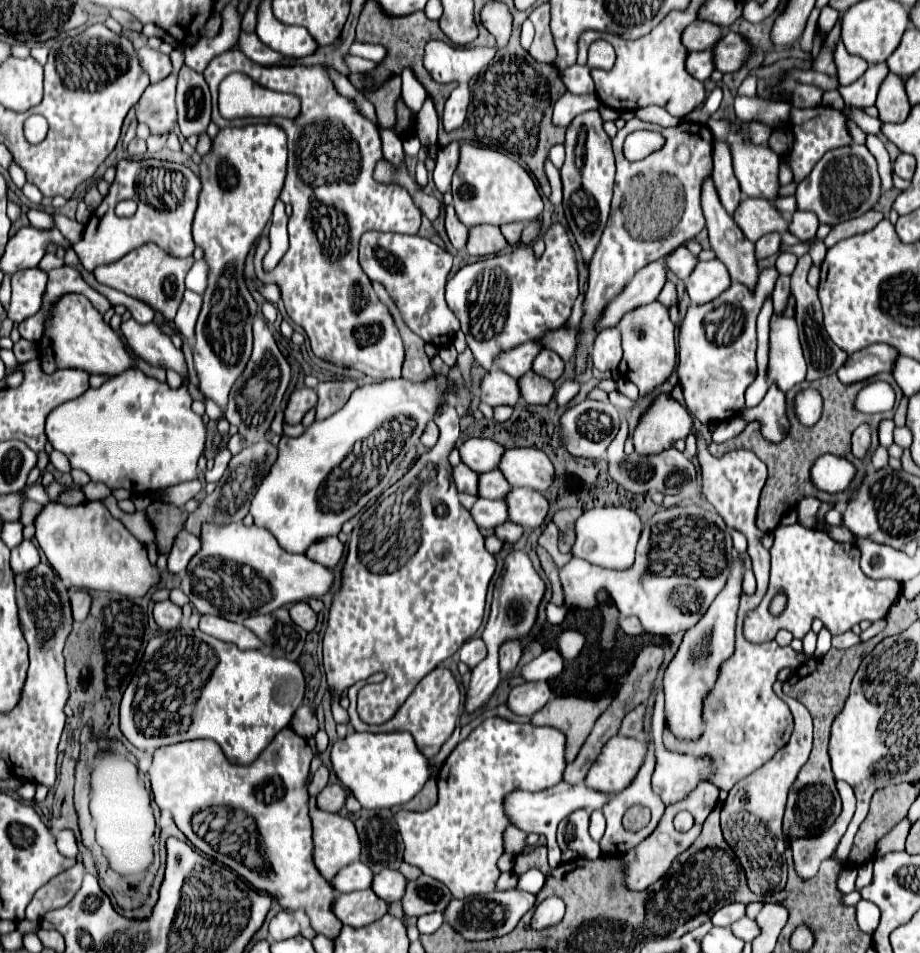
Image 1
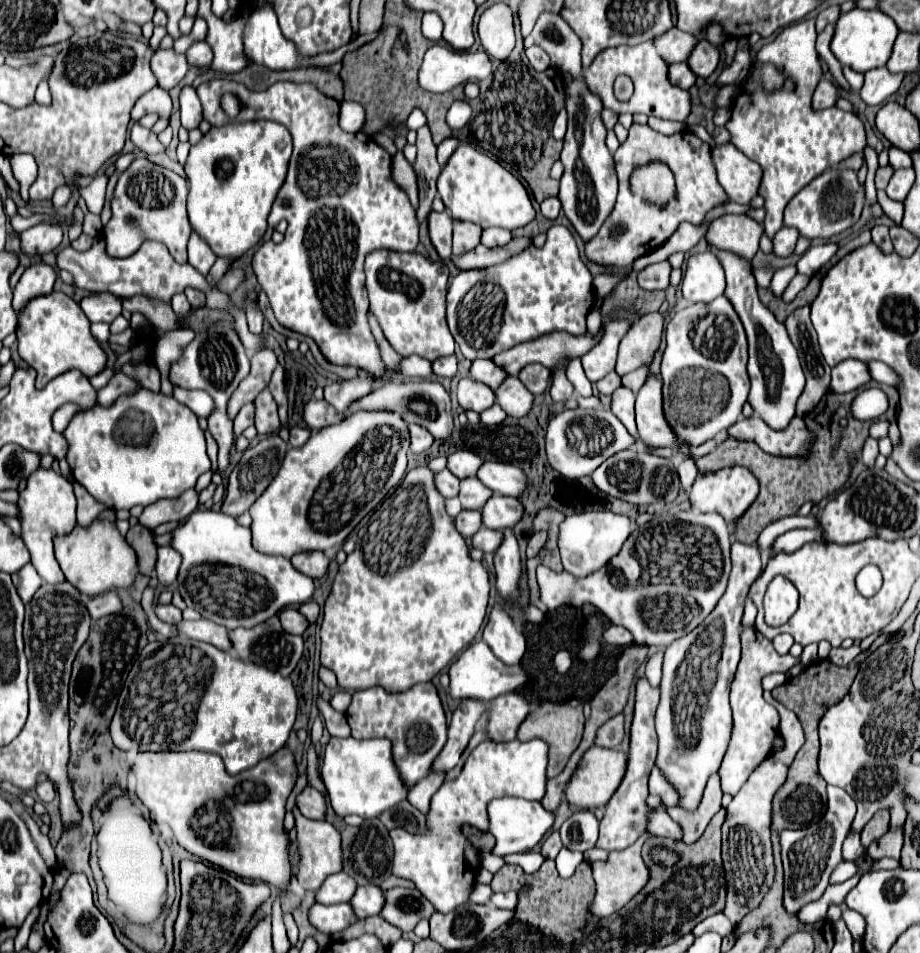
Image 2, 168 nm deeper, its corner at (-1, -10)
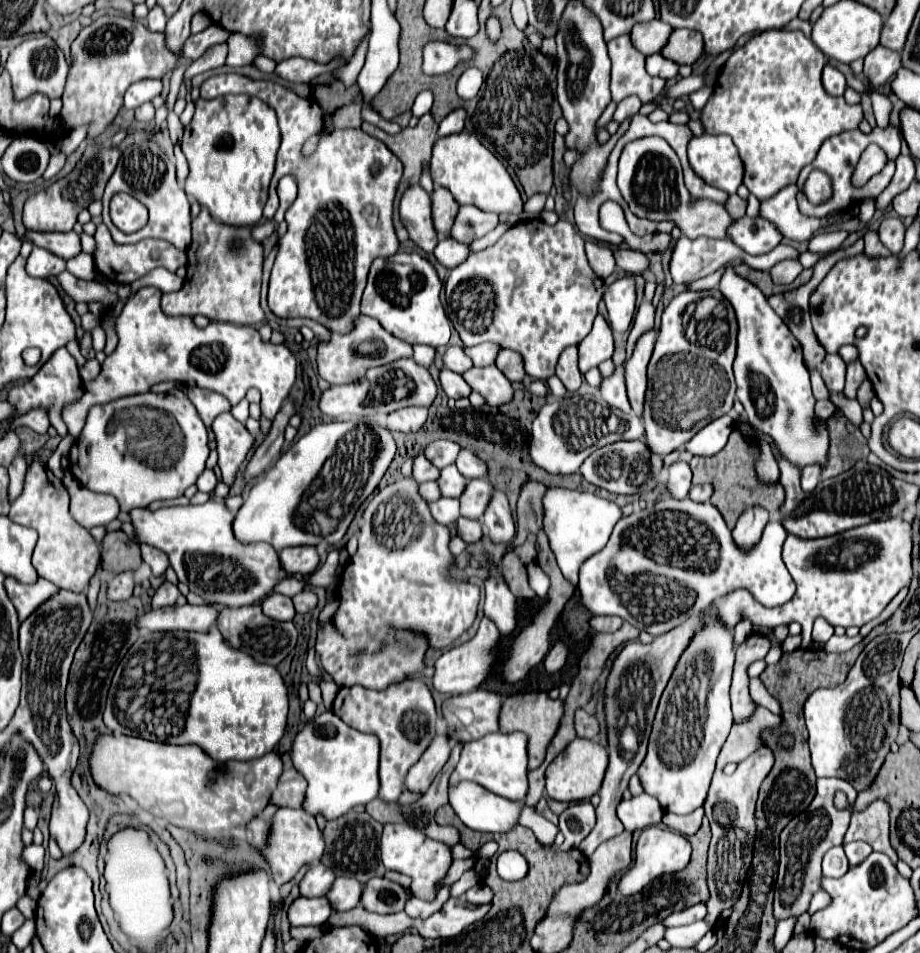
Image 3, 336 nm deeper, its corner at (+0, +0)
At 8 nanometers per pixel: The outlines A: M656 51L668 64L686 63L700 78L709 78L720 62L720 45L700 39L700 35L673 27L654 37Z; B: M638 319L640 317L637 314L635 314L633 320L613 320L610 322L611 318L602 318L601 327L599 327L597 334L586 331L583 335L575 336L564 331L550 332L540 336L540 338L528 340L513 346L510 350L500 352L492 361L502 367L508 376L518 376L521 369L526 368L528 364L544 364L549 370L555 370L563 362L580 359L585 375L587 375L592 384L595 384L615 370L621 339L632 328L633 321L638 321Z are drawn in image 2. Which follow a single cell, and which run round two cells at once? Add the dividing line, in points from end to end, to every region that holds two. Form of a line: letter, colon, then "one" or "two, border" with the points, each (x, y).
A: two, border (699, 38), (692, 51), (686, 63)
B: two, border (609, 321), (603, 329), (600, 341), (580, 359)

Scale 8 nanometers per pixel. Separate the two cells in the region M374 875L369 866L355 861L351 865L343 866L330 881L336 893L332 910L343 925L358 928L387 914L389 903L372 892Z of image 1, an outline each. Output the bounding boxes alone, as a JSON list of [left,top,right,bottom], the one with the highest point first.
[[330,861,374,894],[332,889,389,928]]

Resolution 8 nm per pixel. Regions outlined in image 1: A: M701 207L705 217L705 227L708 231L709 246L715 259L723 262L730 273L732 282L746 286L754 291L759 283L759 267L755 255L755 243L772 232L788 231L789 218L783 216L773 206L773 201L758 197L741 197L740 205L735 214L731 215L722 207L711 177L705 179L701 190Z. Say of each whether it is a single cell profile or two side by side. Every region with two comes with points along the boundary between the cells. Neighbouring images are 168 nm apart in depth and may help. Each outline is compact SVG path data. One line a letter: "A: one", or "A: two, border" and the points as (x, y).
A: two, border (732, 215), (733, 221), (743, 235), (754, 243)

